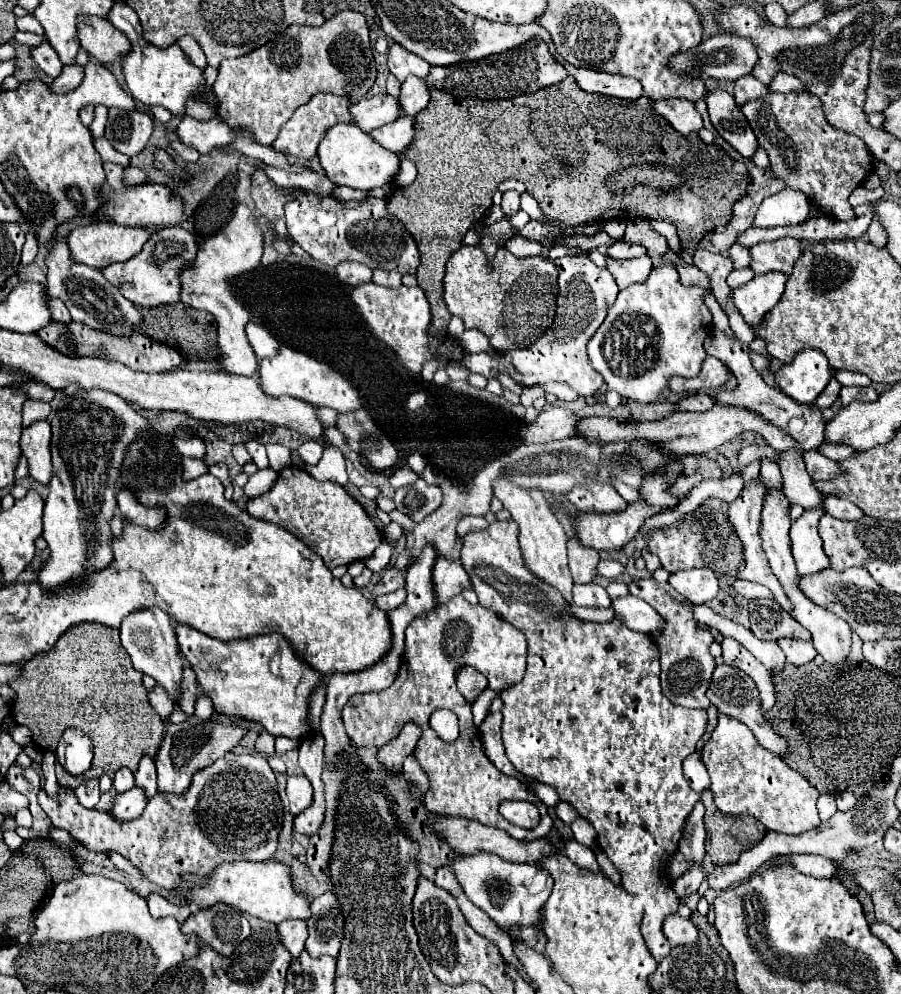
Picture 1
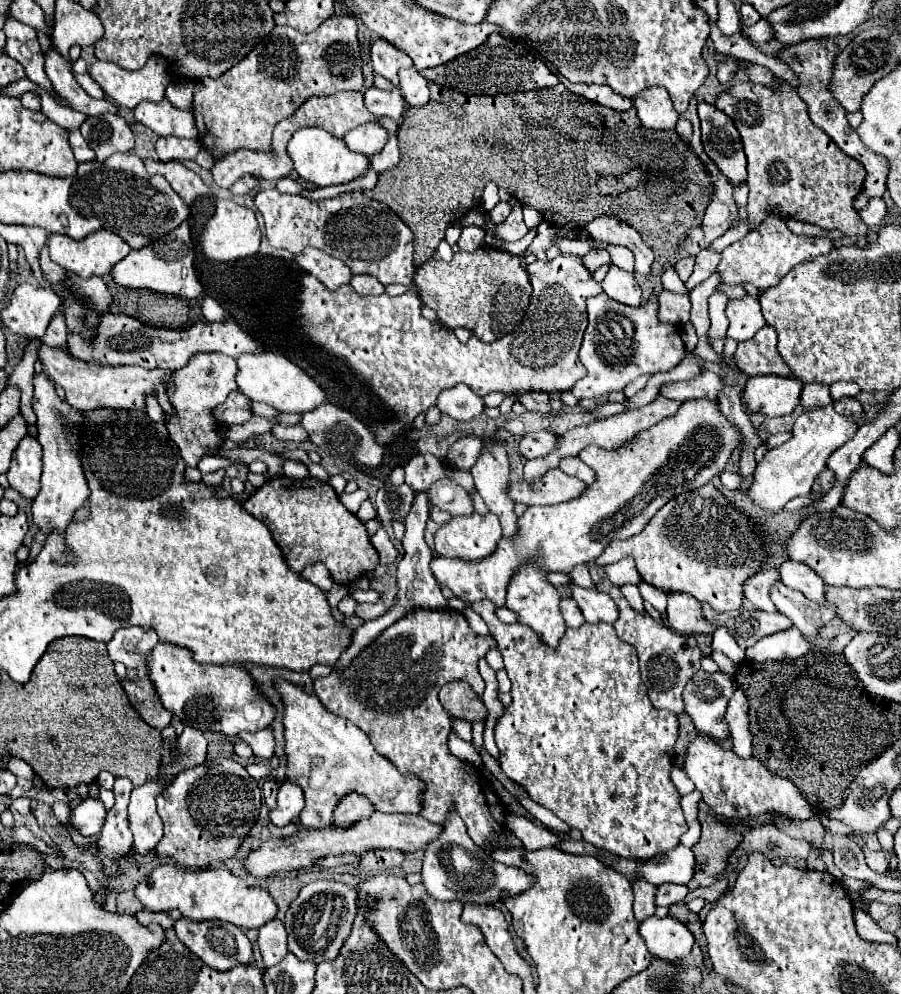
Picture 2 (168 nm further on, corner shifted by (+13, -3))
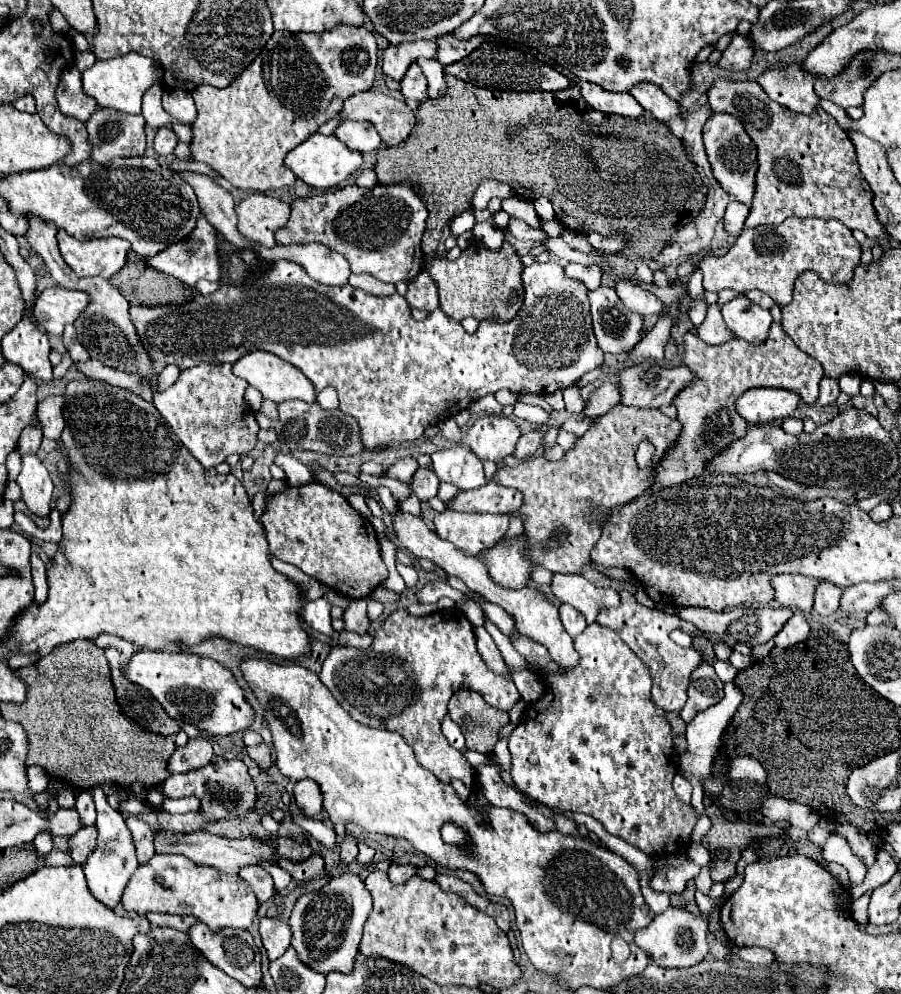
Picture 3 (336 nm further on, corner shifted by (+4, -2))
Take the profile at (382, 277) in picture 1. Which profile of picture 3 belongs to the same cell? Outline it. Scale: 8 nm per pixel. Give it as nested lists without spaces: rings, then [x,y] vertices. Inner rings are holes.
[[[351,275],[349,277],[349,285],[365,291],[365,293],[371,293],[371,295],[377,295],[377,297],[387,297],[387,295],[393,295],[395,293],[395,287],[389,285],[389,283],[383,283],[379,279],[373,279],[371,275]]]

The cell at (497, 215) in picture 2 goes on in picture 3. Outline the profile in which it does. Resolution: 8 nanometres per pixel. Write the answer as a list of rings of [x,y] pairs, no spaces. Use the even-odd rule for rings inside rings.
[[[511,219],[509,227],[507,227],[517,239],[523,239],[523,241],[531,241],[535,237],[535,231],[533,227],[529,227],[525,221],[519,221],[519,219]]]

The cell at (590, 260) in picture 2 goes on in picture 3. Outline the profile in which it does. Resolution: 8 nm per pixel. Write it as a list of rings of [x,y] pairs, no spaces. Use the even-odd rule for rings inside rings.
[[[567,263],[565,265],[565,275],[585,283],[585,287],[589,291],[593,291],[593,289],[597,289],[601,285],[601,269],[597,265],[585,267],[585,265],[579,265],[579,263]]]

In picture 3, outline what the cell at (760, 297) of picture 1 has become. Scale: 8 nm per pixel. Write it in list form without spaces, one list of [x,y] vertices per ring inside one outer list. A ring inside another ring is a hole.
[[[743,295],[725,303],[721,307],[721,315],[733,337],[745,339],[753,345],[761,345],[767,339],[769,327],[773,323],[773,317],[767,309],[759,307]]]

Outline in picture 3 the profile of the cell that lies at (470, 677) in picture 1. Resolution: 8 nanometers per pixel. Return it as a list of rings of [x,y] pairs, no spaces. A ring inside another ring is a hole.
[[[457,691],[449,701],[449,717],[461,727],[465,747],[493,755],[499,731],[509,723],[505,711],[489,707],[475,691]]]

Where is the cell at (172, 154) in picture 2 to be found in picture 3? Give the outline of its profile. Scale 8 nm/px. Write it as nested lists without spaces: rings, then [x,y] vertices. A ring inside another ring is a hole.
[[[167,127],[157,129],[157,135],[153,139],[153,149],[157,155],[171,155],[175,145],[177,145],[177,135],[171,129]]]

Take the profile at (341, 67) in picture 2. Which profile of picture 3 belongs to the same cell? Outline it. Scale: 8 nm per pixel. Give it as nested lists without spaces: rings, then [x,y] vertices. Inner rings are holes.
[[[337,25],[323,33],[289,33],[275,31],[257,59],[235,79],[229,87],[217,89],[211,85],[199,85],[193,91],[197,105],[197,119],[191,123],[191,159],[207,163],[213,171],[225,177],[233,187],[243,191],[271,191],[281,187],[293,187],[295,175],[285,169],[285,155],[311,137],[321,123],[327,123],[341,103],[357,91],[373,87],[377,69],[377,41],[365,27]]]

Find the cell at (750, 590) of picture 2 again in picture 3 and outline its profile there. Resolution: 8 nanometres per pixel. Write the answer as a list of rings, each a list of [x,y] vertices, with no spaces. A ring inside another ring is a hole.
[[[789,573],[775,575],[771,579],[771,585],[775,589],[775,601],[781,607],[793,607],[793,611],[805,611],[805,613],[809,613],[813,607],[813,593],[817,583],[819,579]]]

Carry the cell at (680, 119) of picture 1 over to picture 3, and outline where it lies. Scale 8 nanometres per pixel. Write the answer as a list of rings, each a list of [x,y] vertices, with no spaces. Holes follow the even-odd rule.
[[[637,83],[637,87],[631,87],[629,93],[639,101],[639,105],[653,113],[657,121],[669,121],[677,115],[677,101],[667,97],[657,85],[653,83]]]

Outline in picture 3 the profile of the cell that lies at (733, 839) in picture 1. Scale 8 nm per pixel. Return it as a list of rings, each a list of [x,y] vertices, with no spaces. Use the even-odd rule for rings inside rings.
[[[704,797],[705,813],[711,819],[711,829],[703,837],[703,845],[711,855],[711,879],[725,883],[735,877],[735,865],[741,859],[743,849],[753,837],[773,837],[773,827],[753,825],[745,821],[727,821],[719,807]]]

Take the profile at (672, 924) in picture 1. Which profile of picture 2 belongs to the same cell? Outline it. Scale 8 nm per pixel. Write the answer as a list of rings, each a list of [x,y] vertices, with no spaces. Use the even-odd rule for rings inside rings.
[[[670,916],[646,918],[640,924],[640,934],[652,956],[670,962],[684,958],[694,944],[694,936],[690,934],[690,930]]]

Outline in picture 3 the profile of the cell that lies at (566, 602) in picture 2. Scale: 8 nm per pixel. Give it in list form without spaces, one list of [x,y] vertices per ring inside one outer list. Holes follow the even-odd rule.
[[[561,605],[561,607],[559,607],[559,615],[561,615],[561,621],[563,621],[563,625],[565,625],[565,631],[567,631],[571,637],[577,637],[581,631],[585,631],[585,627],[587,627],[585,617],[583,617],[581,611],[577,611],[575,607]]]

